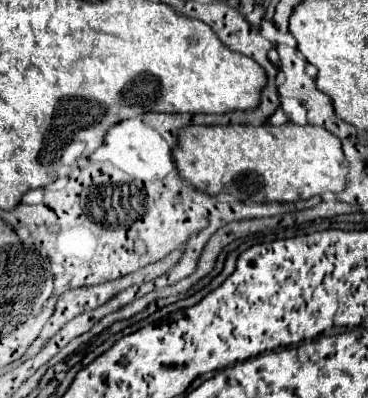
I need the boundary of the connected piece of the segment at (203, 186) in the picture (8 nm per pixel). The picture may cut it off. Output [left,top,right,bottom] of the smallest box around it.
[175,123,347,201]

